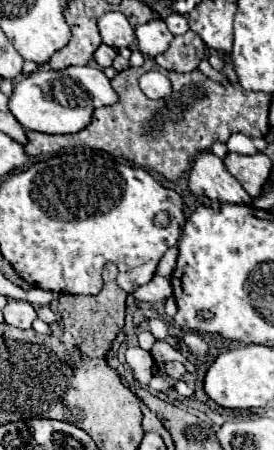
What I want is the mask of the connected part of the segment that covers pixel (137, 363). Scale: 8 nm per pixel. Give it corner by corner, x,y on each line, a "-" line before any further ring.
129,347
125,353
125,359
133,371
133,377
139,383
149,383
153,375
153,357
149,355
149,351
143,351
141,347

